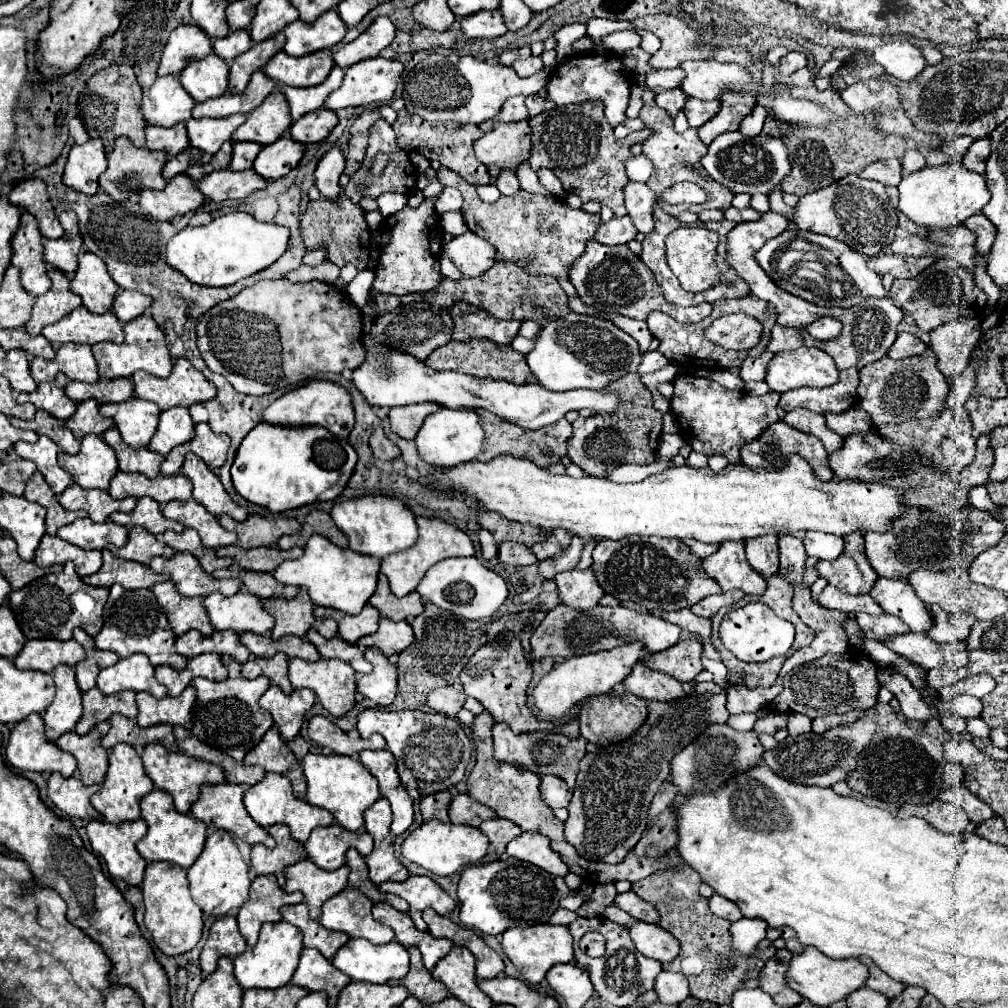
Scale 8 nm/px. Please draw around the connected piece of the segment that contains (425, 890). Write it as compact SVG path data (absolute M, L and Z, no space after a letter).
M409 876L405 882L383 882L379 890L397 894L409 902L409 916L413 918L417 930L427 930L427 924L421 918L425 908L433 908L441 916L455 908L455 900L429 876Z

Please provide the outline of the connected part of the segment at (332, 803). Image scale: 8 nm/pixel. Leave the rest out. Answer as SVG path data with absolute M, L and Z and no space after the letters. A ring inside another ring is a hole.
M307 754L303 758L303 772L307 776L307 796L305 800L313 806L327 808L339 826L345 830L359 830L363 826L363 812L379 798L379 784L375 776L351 756L341 754ZM329 804L329 806L323 806Z

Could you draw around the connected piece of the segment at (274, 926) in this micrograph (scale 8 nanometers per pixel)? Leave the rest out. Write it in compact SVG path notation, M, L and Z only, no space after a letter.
M285 920L267 922L261 928L259 942L233 960L235 978L241 984L241 988L245 988L245 990L249 990L249 988L271 988L271 990L281 988L281 986L289 984L289 980L297 968L301 950L303 950L303 936L297 926L293 926Z

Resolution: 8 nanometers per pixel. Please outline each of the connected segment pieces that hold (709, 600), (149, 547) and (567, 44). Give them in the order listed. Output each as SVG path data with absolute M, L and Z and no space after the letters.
M731 590L731 592L723 592L723 594L715 594L715 596L707 596L701 602L697 602L695 606L691 606L691 612L703 618L713 618L717 614L719 608L735 604L743 598L745 594L741 590Z
M133 526L131 532L129 532L129 540L123 548L117 548L117 546L107 546L115 556L119 558L125 558L125 560L133 560L133 562L139 562L139 564L149 564L149 560L153 556L165 556L165 558L171 558L175 556L177 552L169 546L165 546L155 534L147 532L145 528L141 526Z
M573 23L563 26L554 37L557 38L557 60L559 63L564 62L565 58L571 58L571 46L575 40L585 36L585 24Z

